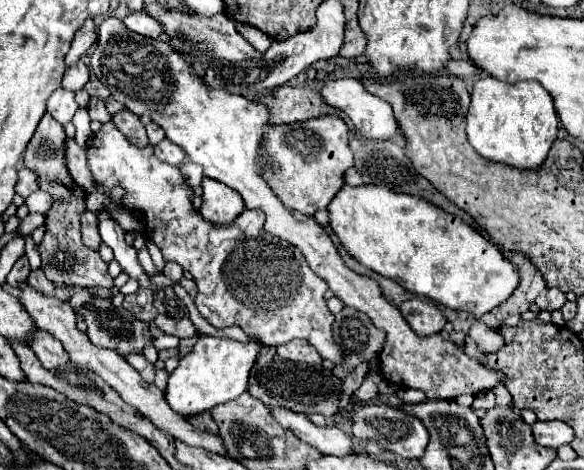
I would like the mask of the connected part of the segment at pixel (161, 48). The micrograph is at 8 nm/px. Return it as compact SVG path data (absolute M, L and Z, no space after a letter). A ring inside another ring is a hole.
M110 16L98 26L98 44L92 54L92 72L110 90L110 96L138 116L150 116L166 132L166 138L180 146L186 156L204 168L204 174L234 188L246 208L260 208L266 214L264 230L294 244L306 258L316 276L326 280L328 288L350 308L364 312L372 324L386 332L386 342L380 352L380 374L384 380L422 390L428 400L454 400L460 394L488 392L506 382L506 374L470 358L458 344L440 334L418 336L402 318L398 308L390 304L380 286L362 274L350 270L340 258L330 234L316 218L298 214L282 204L276 192L264 180L264 172L272 162L258 148L264 142L264 128L270 124L270 110L264 104L244 96L210 90L180 52L172 50L162 40L152 40L132 30Z

